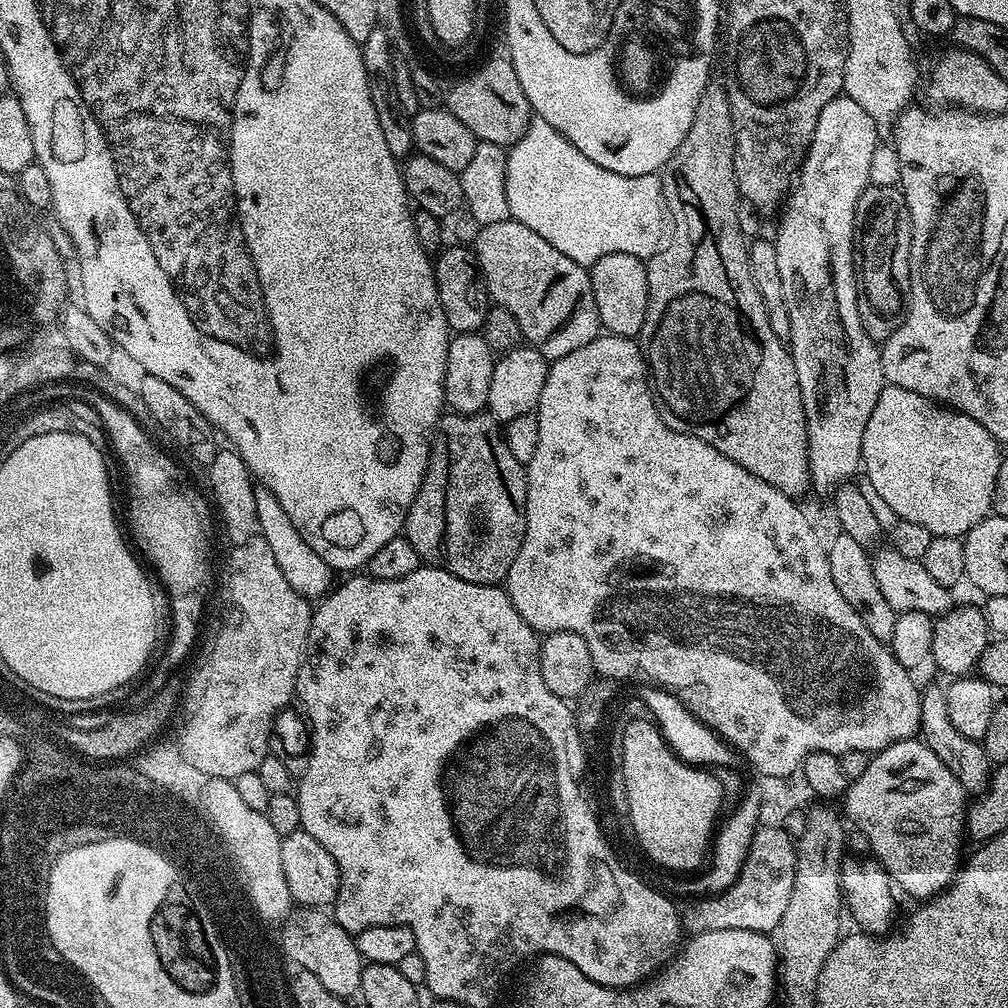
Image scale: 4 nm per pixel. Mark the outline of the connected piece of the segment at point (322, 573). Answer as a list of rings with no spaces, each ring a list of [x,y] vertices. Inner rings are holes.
[[[256,484],[254,498],[258,506],[259,535],[263,536],[266,546],[270,546],[274,553],[274,562],[278,562],[278,570],[282,570],[286,582],[290,582],[290,586],[294,586],[294,590],[303,596],[309,598],[327,596],[334,584],[332,567],[322,558],[318,558],[318,554],[310,550],[310,546],[306,546],[306,538],[302,538],[302,534],[294,530],[294,522],[290,522],[290,518],[286,518],[286,510],[282,510],[282,502],[278,502],[278,498],[274,498],[274,494],[270,494],[266,486]]]

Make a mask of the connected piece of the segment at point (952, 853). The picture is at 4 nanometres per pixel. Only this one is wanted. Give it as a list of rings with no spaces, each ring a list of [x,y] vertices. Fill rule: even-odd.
[[[923,739],[899,740],[875,753],[869,759],[866,771],[849,783],[842,803],[854,822],[852,824],[869,838],[871,855],[879,860],[899,887],[901,884],[912,896],[931,898],[951,884],[962,864],[960,839],[963,841],[966,836],[966,793],[958,778],[950,774],[946,762],[942,762],[942,758],[938,758]]]

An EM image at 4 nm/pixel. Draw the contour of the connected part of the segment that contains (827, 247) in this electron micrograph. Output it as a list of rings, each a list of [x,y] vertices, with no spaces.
[[[843,94],[826,102],[826,110],[818,114],[818,126],[814,126],[812,144],[800,166],[798,179],[779,213],[780,225],[774,235],[782,290],[786,290],[786,306],[790,314],[788,340],[806,414],[811,487],[827,494],[835,493],[841,484],[851,481],[855,477],[852,475],[861,467],[862,434],[866,422],[870,422],[870,414],[874,414],[874,402],[878,402],[878,394],[886,386],[880,348],[877,341],[868,336],[858,310],[856,262],[852,251],[854,214],[858,198],[870,184],[868,175],[872,172],[876,135],[876,124],[858,102]]]

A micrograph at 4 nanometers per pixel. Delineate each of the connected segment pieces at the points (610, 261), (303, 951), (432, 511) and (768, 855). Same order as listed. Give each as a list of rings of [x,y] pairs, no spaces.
[[[606,254],[590,265],[594,302],[598,302],[600,326],[614,336],[636,338],[644,331],[648,305],[648,265],[634,254]]]
[[[305,907],[293,911],[279,929],[278,944],[283,955],[297,964],[297,969],[314,974],[330,994],[351,998],[359,993],[366,962],[360,956],[353,933],[342,930],[327,911]]]
[[[487,411],[469,416],[444,414],[430,441],[428,468],[414,502],[404,519],[403,535],[418,550],[421,561],[444,568],[458,578],[475,584],[499,585],[507,581],[508,571],[522,546],[528,477],[525,465],[510,454],[501,425]]]
[[[782,826],[758,827],[737,880],[723,892],[697,899],[692,902],[697,904],[683,909],[683,931],[688,934],[710,930],[754,930],[765,934],[775,933],[782,922],[782,914],[786,914],[790,890],[794,890],[795,869],[796,840]]]

